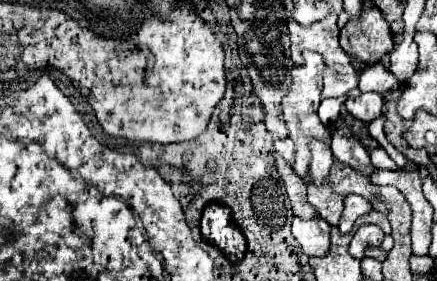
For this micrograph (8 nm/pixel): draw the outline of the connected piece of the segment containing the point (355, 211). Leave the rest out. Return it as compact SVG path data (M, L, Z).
M351 194L344 200L344 210L342 212L339 231L342 234L347 234L353 229L353 223L357 217L361 217L372 209L372 205L367 203L367 200L360 195Z

